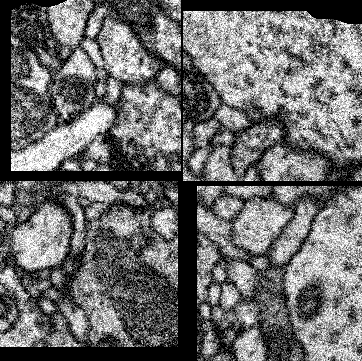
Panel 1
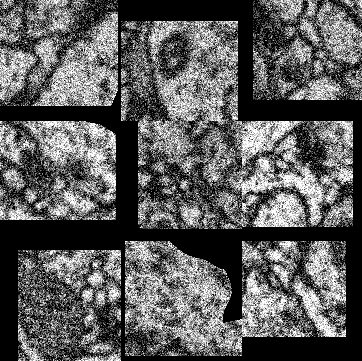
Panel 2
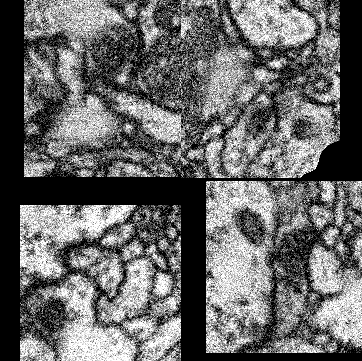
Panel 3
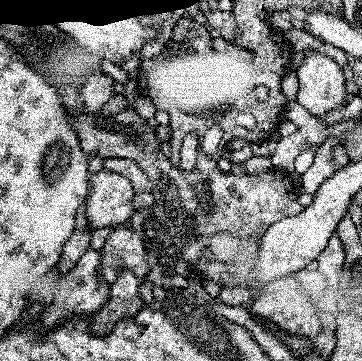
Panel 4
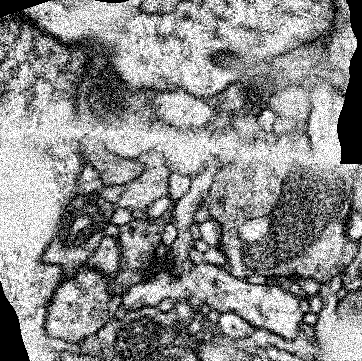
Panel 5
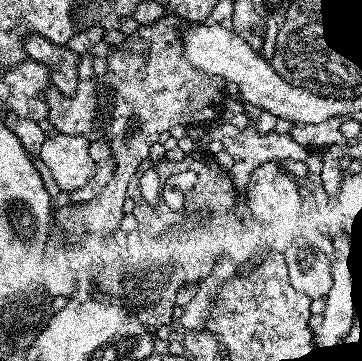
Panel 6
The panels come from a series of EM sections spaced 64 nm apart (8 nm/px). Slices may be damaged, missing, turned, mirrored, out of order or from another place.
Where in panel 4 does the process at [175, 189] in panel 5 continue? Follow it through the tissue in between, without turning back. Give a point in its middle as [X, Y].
[140, 199]

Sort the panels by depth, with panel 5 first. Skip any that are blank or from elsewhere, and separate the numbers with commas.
5, 3, 1, 2, 6, 4

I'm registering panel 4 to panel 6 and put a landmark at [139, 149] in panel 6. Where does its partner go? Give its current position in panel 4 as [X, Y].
[187, 200]

